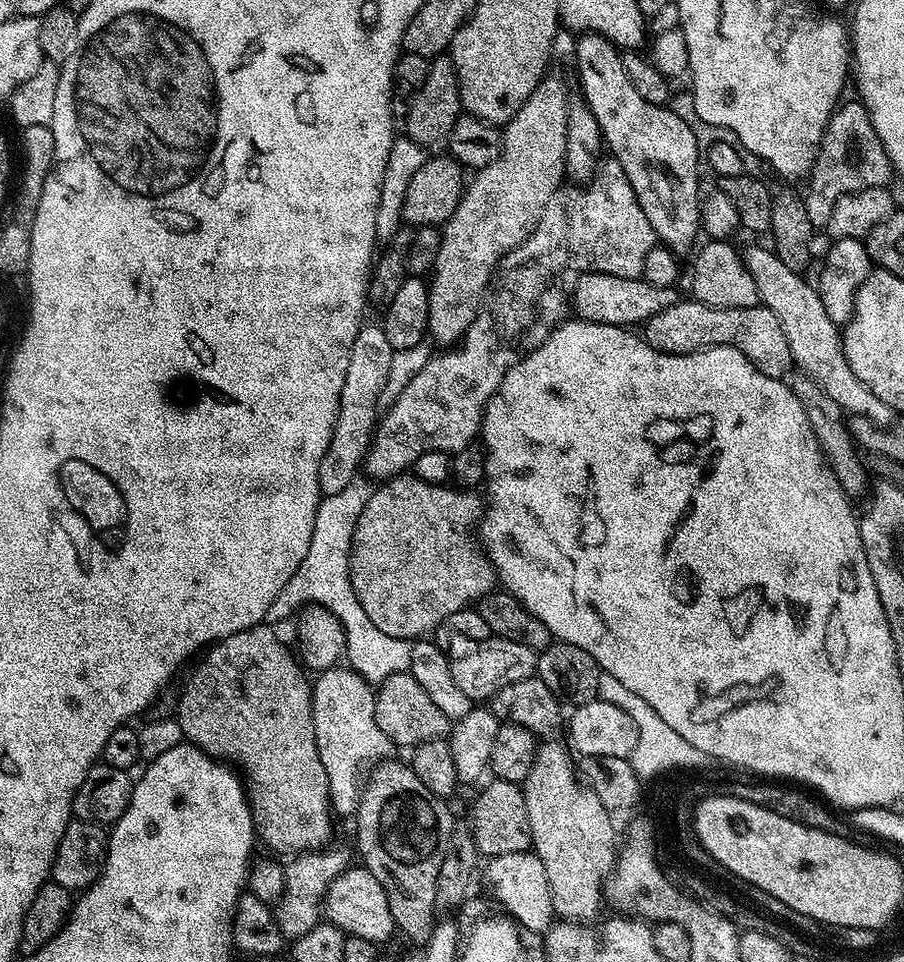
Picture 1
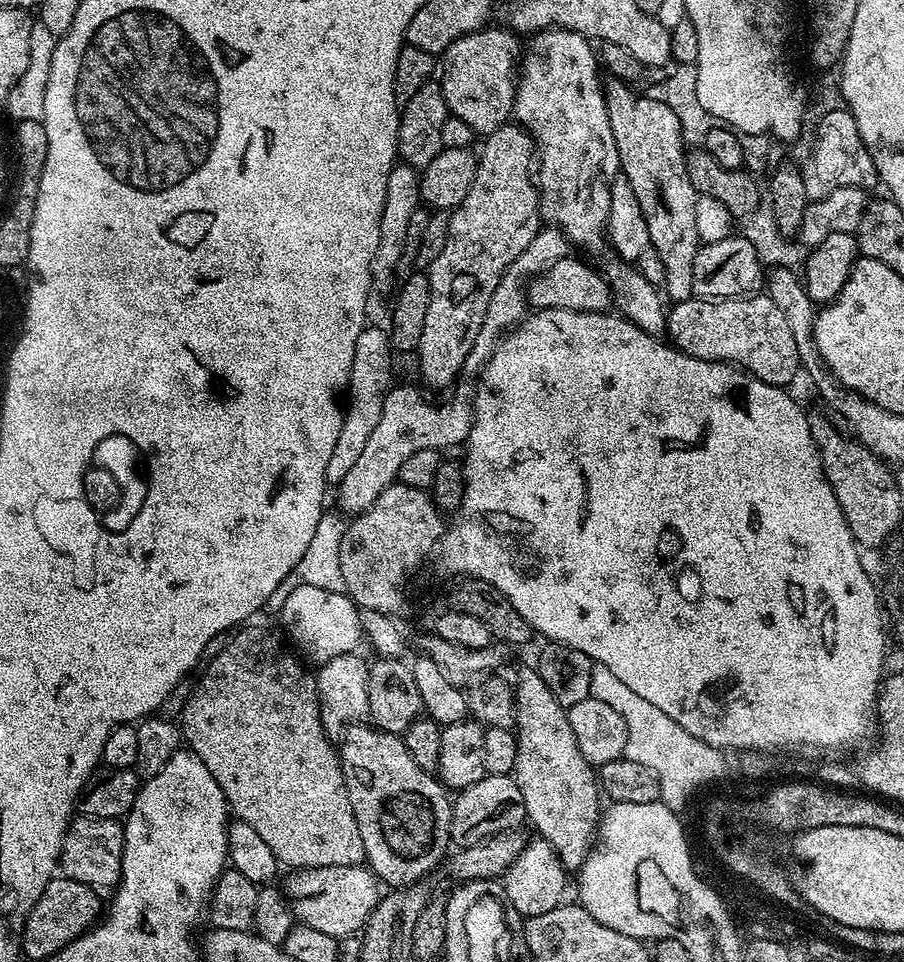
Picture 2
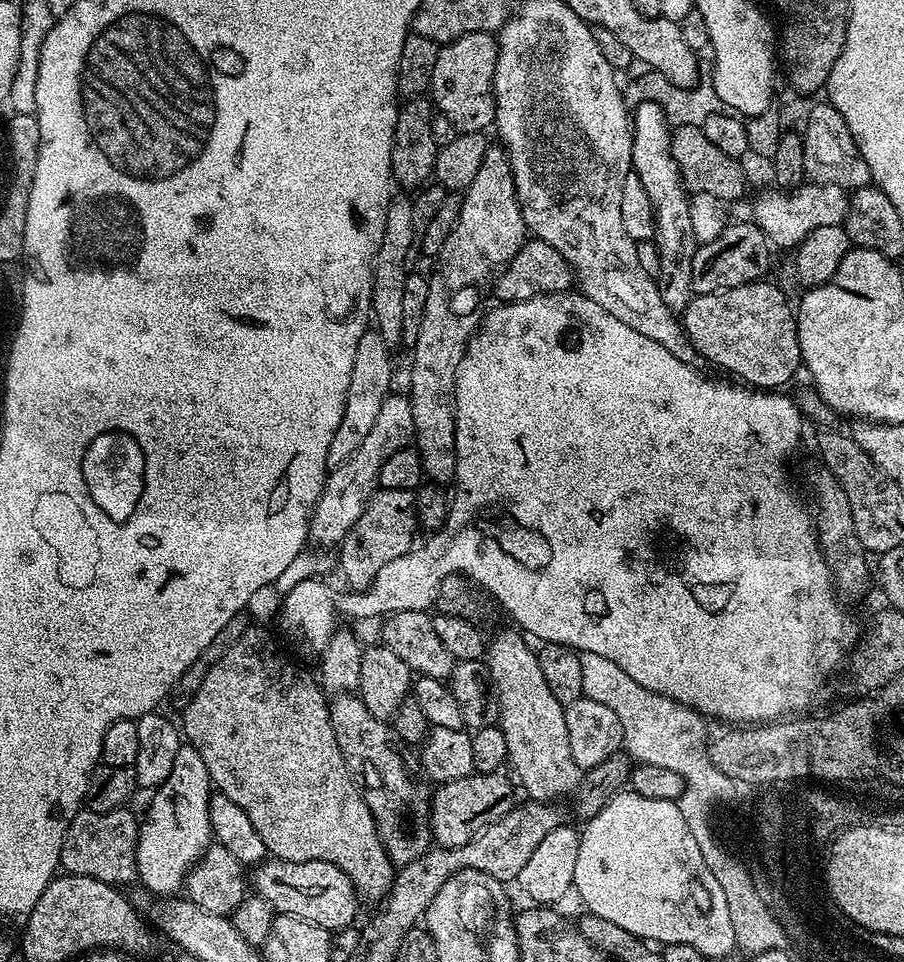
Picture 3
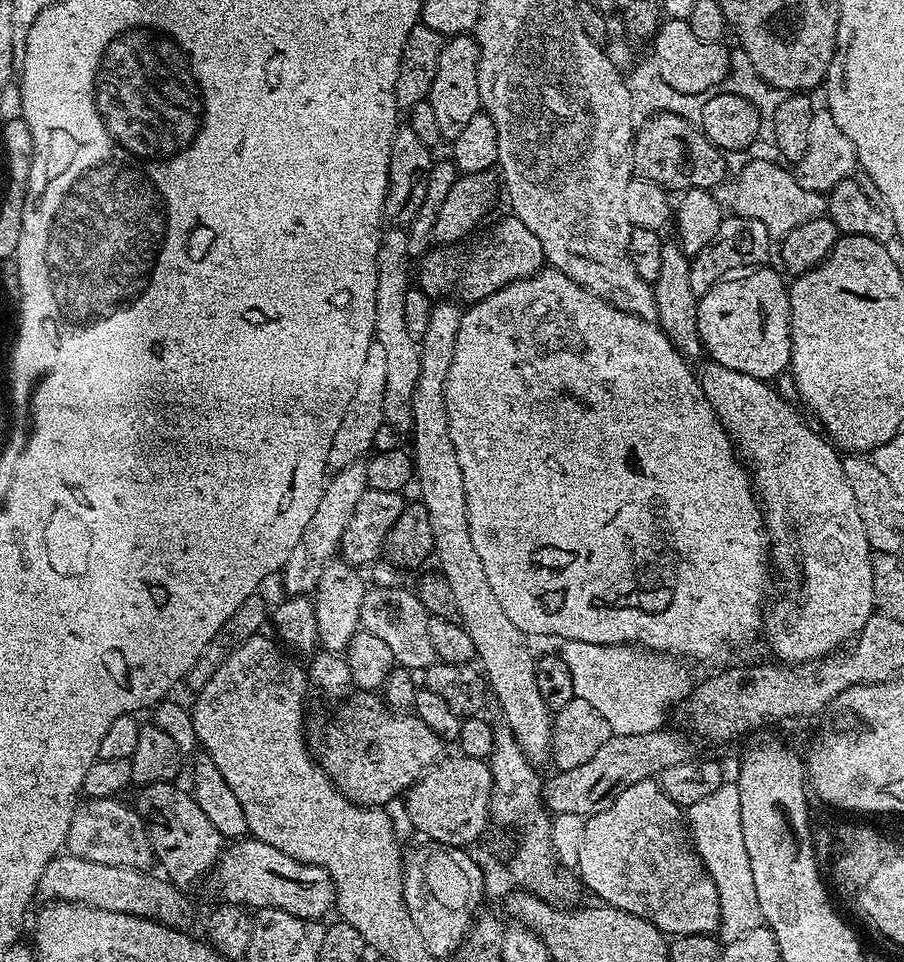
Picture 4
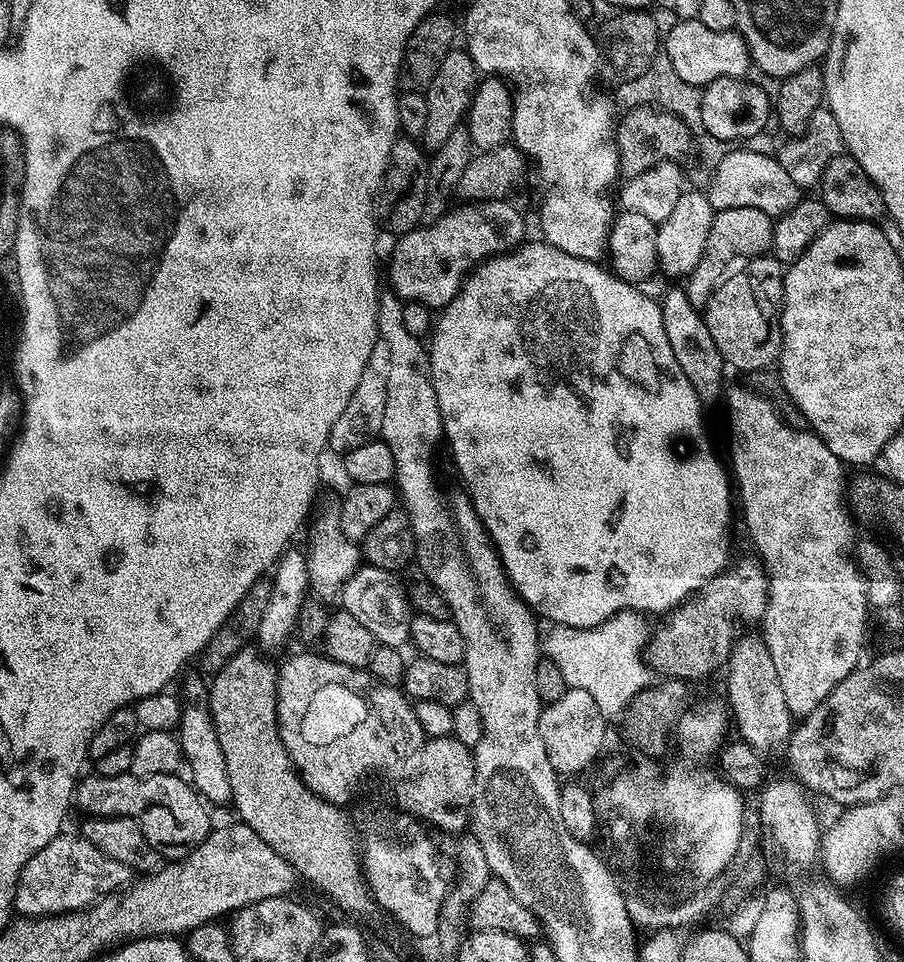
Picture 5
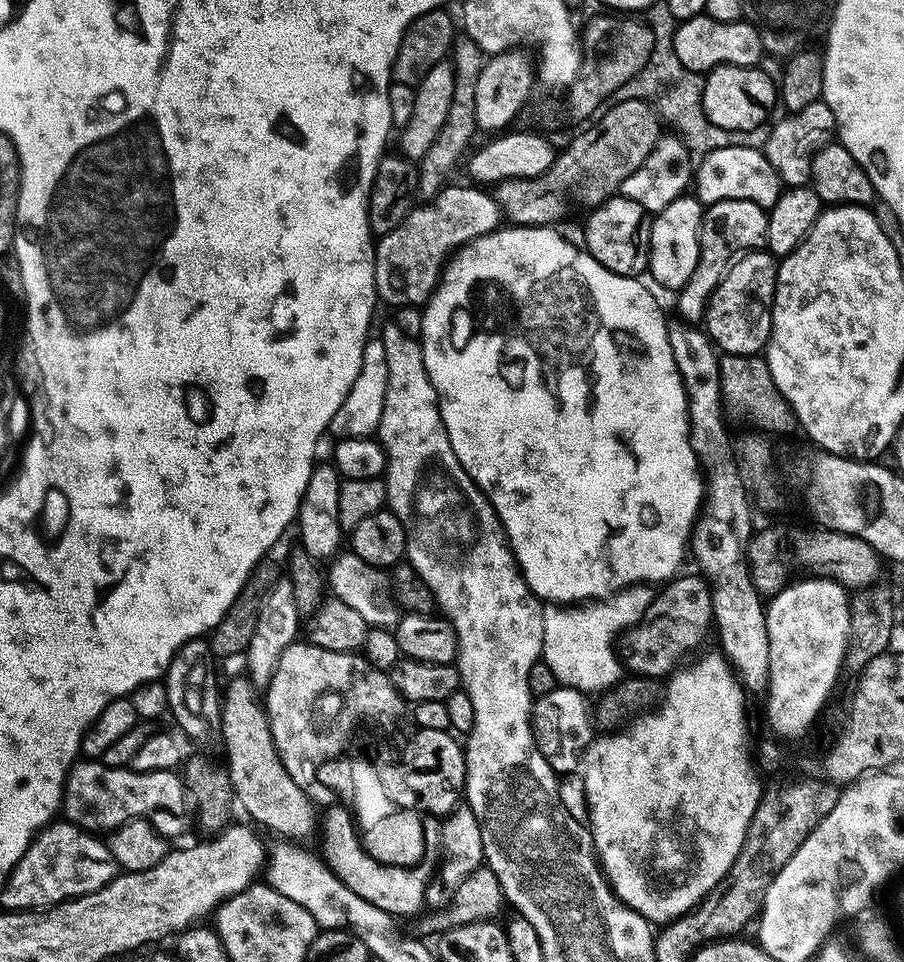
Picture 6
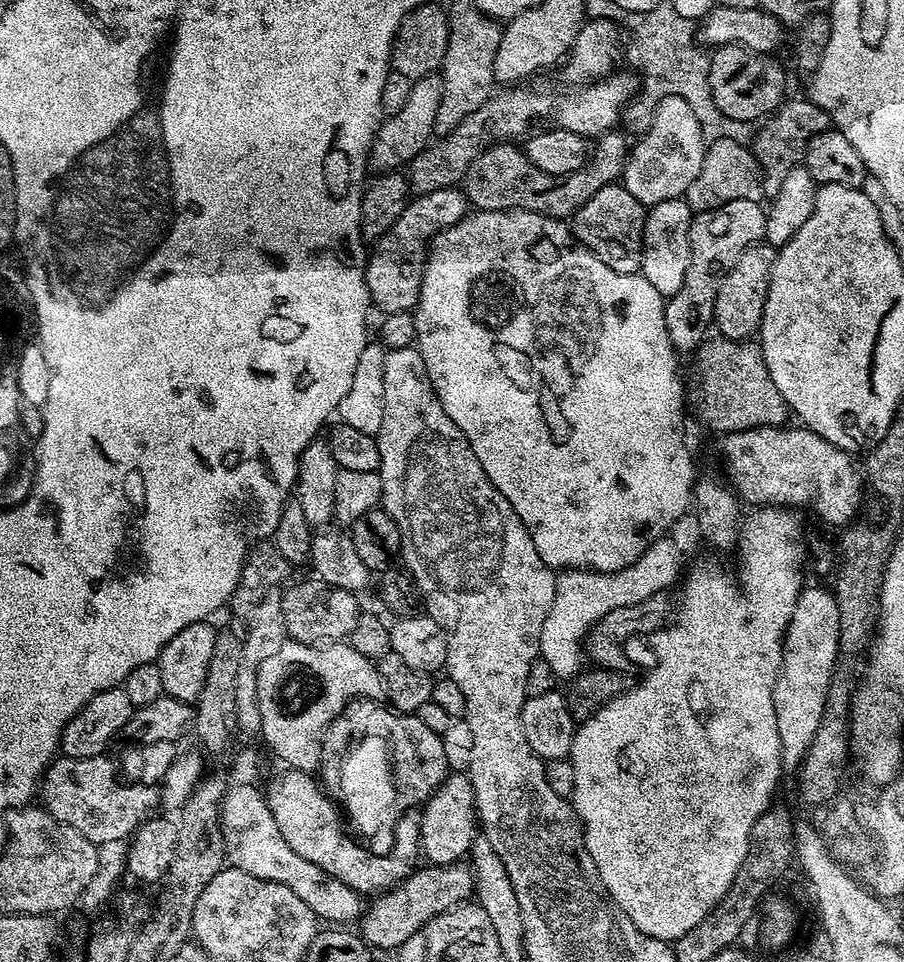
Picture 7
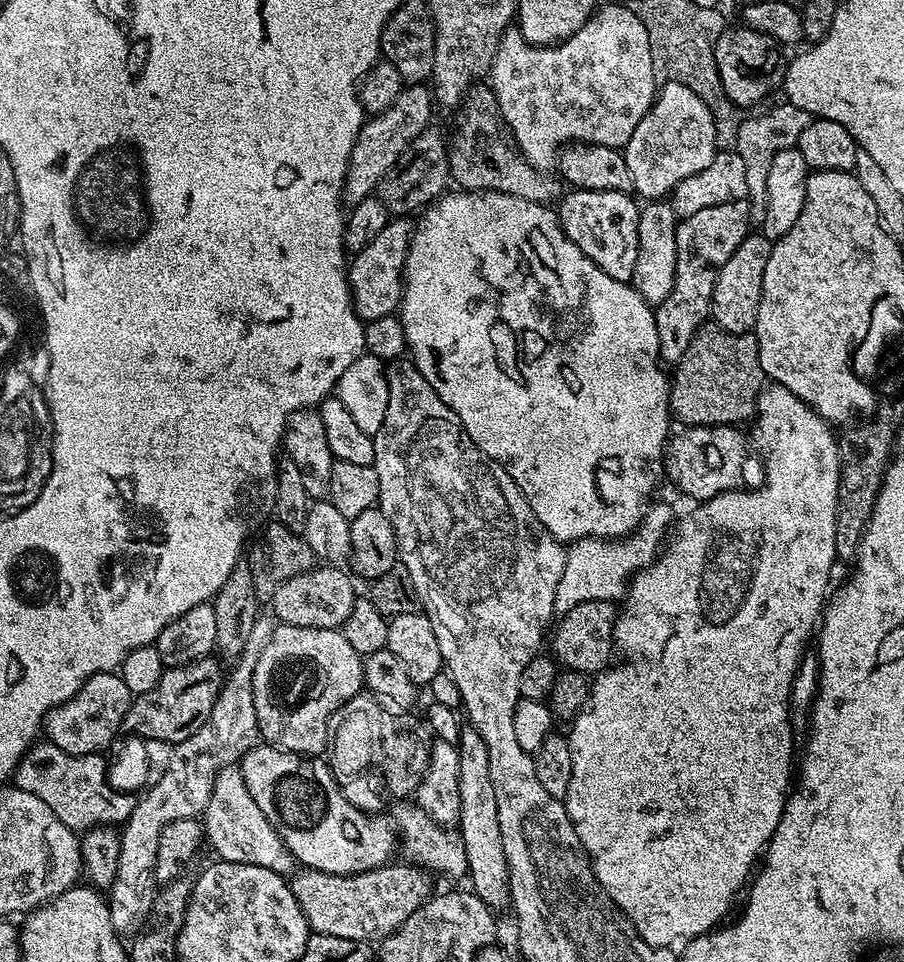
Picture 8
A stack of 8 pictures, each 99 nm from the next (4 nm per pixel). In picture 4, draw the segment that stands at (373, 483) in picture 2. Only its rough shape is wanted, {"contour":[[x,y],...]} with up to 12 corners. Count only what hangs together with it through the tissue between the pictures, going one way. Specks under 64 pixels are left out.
{"contour":[[364,464],[324,485],[282,569],[289,597],[315,593],[364,493]]}

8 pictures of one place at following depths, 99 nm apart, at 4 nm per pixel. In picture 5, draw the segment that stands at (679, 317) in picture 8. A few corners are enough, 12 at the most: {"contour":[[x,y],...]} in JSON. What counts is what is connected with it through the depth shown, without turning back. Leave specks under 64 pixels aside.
{"contour":[[750,206],[713,215],[684,293],[703,309],[733,267],[771,249],[773,217]]}

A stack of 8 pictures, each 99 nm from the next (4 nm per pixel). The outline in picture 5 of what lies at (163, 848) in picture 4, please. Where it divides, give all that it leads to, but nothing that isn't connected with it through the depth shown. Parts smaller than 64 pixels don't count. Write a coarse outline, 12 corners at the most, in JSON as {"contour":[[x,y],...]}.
{"contour":[[177,773],[85,775],[74,804],[89,816],[143,816],[155,839],[195,847],[214,827]]}

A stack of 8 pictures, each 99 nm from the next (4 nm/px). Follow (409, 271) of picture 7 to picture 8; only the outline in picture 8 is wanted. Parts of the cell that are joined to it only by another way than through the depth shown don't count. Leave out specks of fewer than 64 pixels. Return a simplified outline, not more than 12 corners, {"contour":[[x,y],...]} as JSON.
{"contour":[[389,219],[351,257],[352,308],[365,322],[386,318],[404,296],[414,231]]}

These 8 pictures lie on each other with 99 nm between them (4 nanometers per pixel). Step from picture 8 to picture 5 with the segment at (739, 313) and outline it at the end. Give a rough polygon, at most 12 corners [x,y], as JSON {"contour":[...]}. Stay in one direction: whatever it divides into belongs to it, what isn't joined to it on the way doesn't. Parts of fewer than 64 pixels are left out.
{"contour":[[753,256],[702,315],[729,369],[780,354],[785,265]]}

